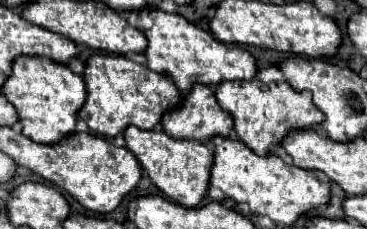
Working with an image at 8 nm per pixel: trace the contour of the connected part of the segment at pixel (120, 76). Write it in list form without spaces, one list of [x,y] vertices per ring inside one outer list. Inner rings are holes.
[[[93,55],[87,61],[83,79],[87,85],[87,101],[79,117],[101,137],[115,137],[129,125],[153,129],[161,123],[165,113],[173,111],[183,101],[183,95],[167,75],[153,73],[149,67],[137,65],[121,55]]]

